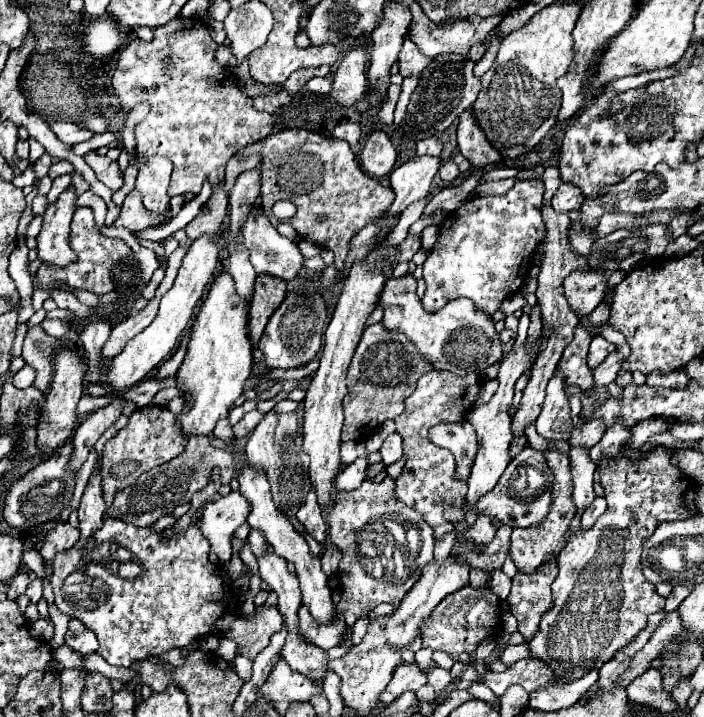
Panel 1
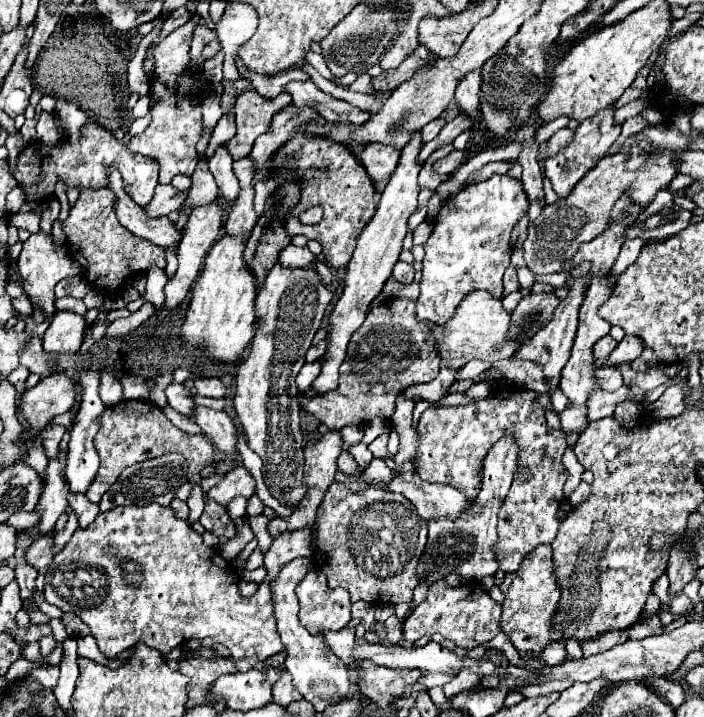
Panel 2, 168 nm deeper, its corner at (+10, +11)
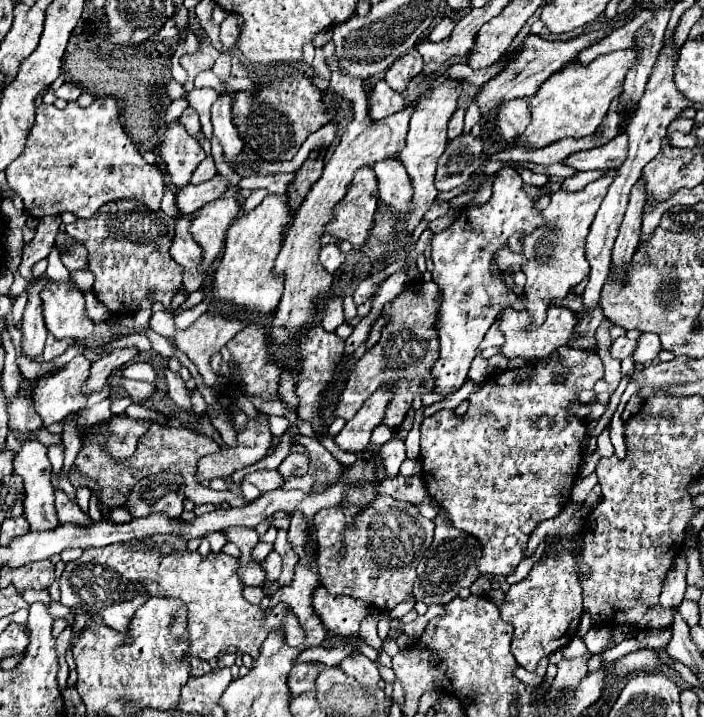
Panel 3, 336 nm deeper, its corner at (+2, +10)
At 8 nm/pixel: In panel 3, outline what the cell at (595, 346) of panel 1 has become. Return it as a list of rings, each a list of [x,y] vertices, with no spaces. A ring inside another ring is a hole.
[[[624,336],[624,338],[614,340],[614,344],[612,344],[612,358],[624,360],[624,358],[632,356],[632,354],[634,354],[634,350],[636,350],[636,344],[638,344],[636,340],[628,340],[626,336]]]

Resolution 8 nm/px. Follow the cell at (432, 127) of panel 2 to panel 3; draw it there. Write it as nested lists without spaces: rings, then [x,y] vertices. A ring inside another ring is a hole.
[[[456,110],[450,120],[450,126],[448,126],[448,138],[460,136],[462,130],[464,130],[464,110]]]

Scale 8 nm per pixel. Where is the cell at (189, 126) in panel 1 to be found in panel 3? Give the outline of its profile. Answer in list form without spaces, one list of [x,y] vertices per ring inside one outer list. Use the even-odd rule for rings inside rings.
[[[172,122],[168,126],[160,152],[170,182],[180,188],[190,182],[192,172],[206,158],[202,146],[186,132],[180,122]]]

